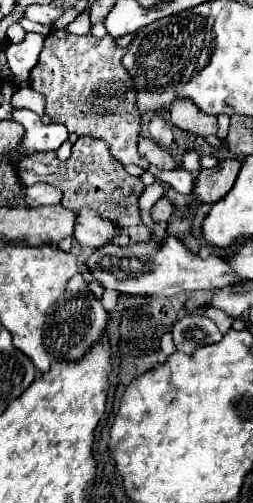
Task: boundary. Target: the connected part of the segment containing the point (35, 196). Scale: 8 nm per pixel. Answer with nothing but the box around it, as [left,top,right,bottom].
[25,183,61,207]

